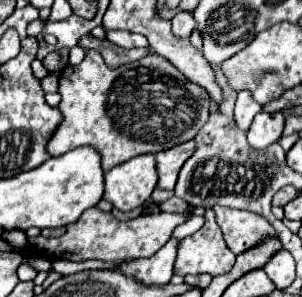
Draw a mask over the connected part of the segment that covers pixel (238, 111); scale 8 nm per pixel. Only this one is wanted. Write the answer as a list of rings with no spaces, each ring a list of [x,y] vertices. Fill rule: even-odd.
[[[243,90],[237,96],[237,104],[235,104],[235,122],[241,130],[249,130],[255,114],[261,112],[261,106],[251,98],[251,92]]]

